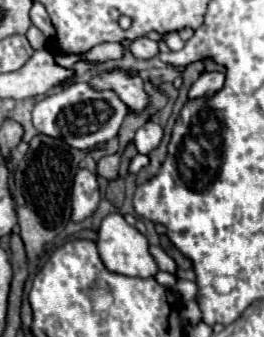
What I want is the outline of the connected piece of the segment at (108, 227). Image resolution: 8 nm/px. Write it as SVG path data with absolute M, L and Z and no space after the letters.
M109 214L103 218L97 232L97 248L103 264L111 272L123 276L137 276L137 278L153 278L159 272L159 266L149 252L147 238L135 226L129 226L121 214Z

